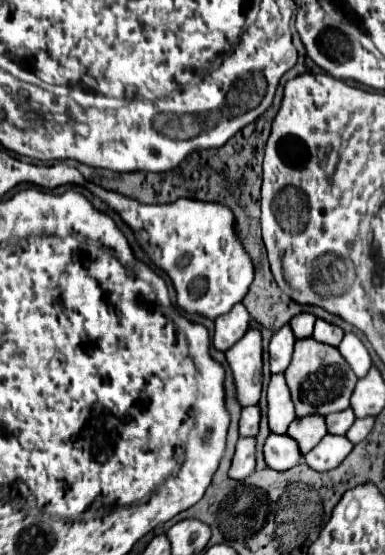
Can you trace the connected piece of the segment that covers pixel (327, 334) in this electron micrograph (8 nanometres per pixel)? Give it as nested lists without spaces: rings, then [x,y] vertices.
[[[318,319],[316,321],[316,327],[314,327],[314,339],[318,339],[320,343],[328,343],[328,345],[338,345],[340,339],[344,337],[344,329],[342,327],[336,327],[324,319]]]

